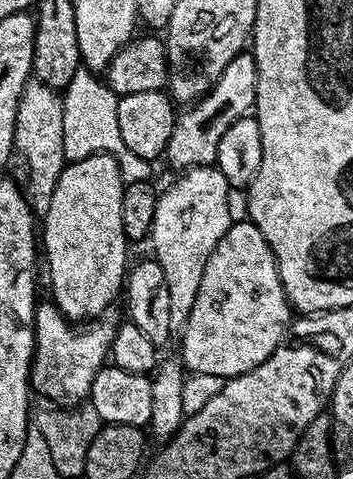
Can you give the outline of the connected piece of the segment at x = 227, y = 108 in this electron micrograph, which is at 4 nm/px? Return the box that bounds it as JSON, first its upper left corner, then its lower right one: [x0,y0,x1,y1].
[164,54,258,170]

